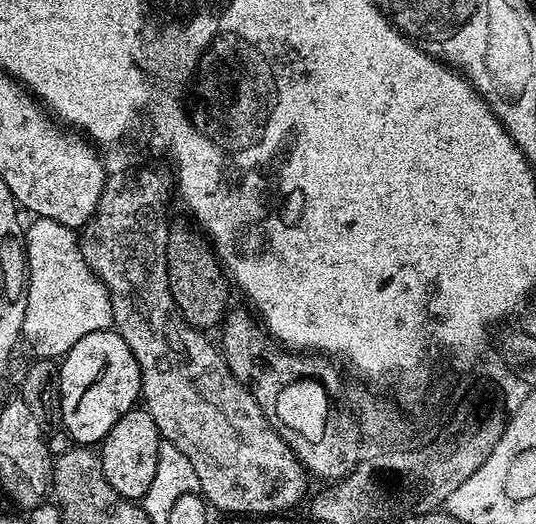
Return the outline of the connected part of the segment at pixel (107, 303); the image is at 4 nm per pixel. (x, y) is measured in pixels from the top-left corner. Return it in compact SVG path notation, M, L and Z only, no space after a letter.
M42 216L30 221L23 232L27 287L21 340L29 343L36 359L57 360L64 358L79 338L113 328L111 298L105 283L87 266L74 229Z

